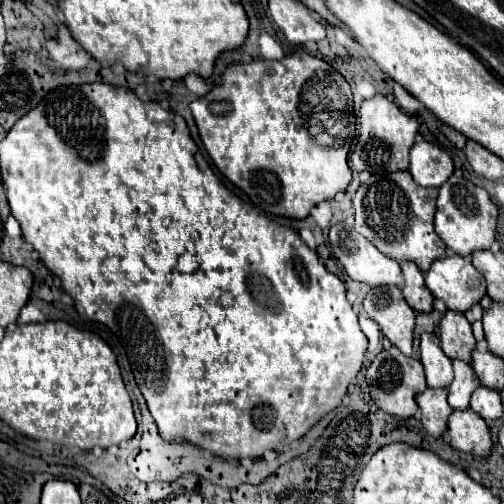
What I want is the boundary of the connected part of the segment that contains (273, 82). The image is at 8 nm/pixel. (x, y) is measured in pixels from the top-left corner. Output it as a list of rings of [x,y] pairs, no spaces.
[[[297,52],[283,60],[259,60],[231,66],[223,76],[223,84],[195,100],[191,104],[191,112],[201,140],[219,172],[267,214],[303,220],[309,216],[313,206],[345,192],[353,180],[347,164],[351,148],[347,142],[355,136],[349,84],[327,62],[307,52]]]

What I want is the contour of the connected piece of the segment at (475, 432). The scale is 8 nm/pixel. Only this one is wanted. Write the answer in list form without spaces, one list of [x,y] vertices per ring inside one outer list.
[[[453,410],[449,416],[449,438],[451,446],[459,452],[469,452],[481,458],[491,456],[491,434],[485,420],[469,410]]]

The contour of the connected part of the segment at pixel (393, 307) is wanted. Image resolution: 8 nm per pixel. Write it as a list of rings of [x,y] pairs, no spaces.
[[[395,286],[371,288],[363,300],[363,308],[369,318],[381,326],[389,342],[397,346],[405,356],[411,356],[415,312],[405,302],[401,290]]]

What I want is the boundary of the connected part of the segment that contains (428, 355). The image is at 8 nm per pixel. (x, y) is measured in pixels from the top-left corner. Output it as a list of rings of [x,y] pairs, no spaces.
[[[435,334],[421,336],[421,362],[425,366],[427,386],[429,388],[447,388],[453,378],[451,358],[447,358],[439,346]]]

